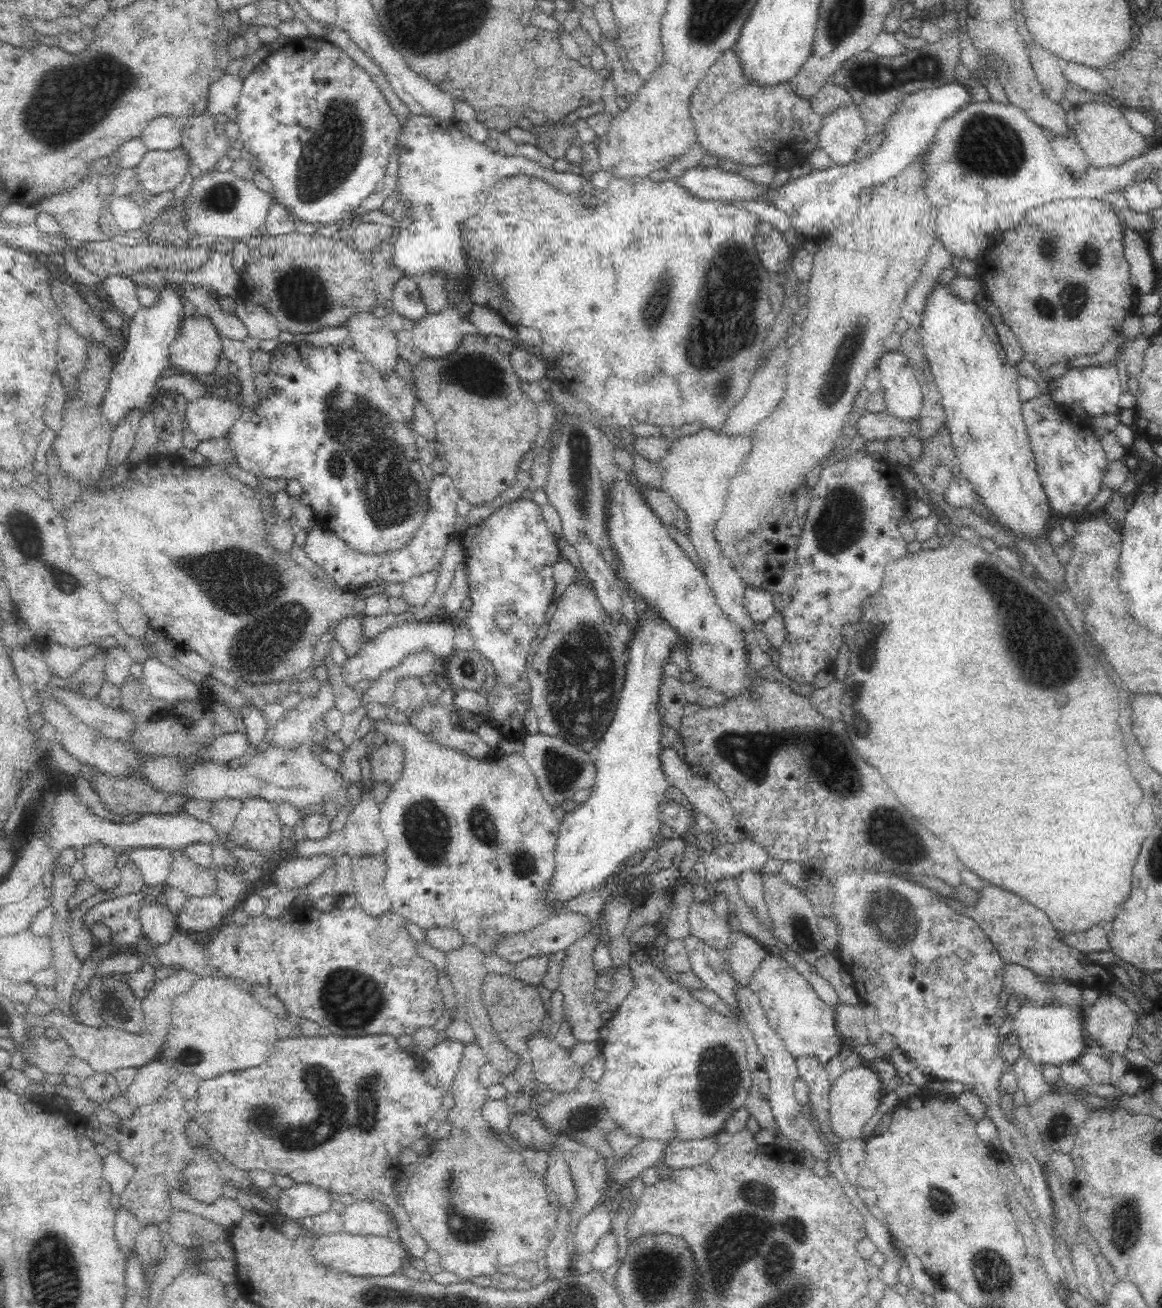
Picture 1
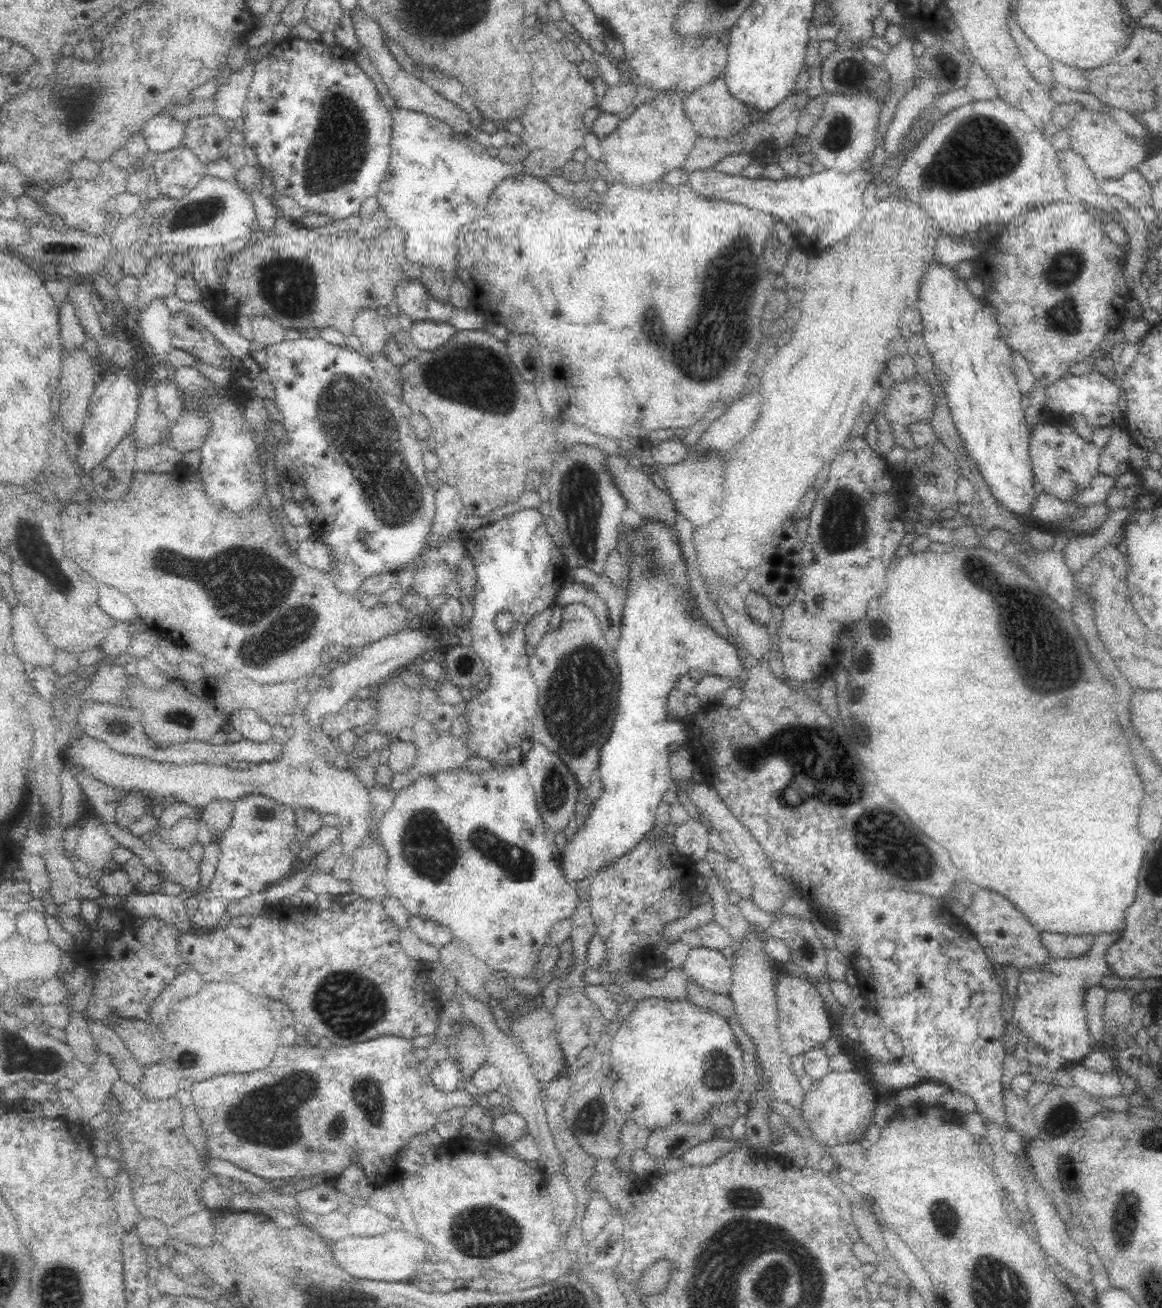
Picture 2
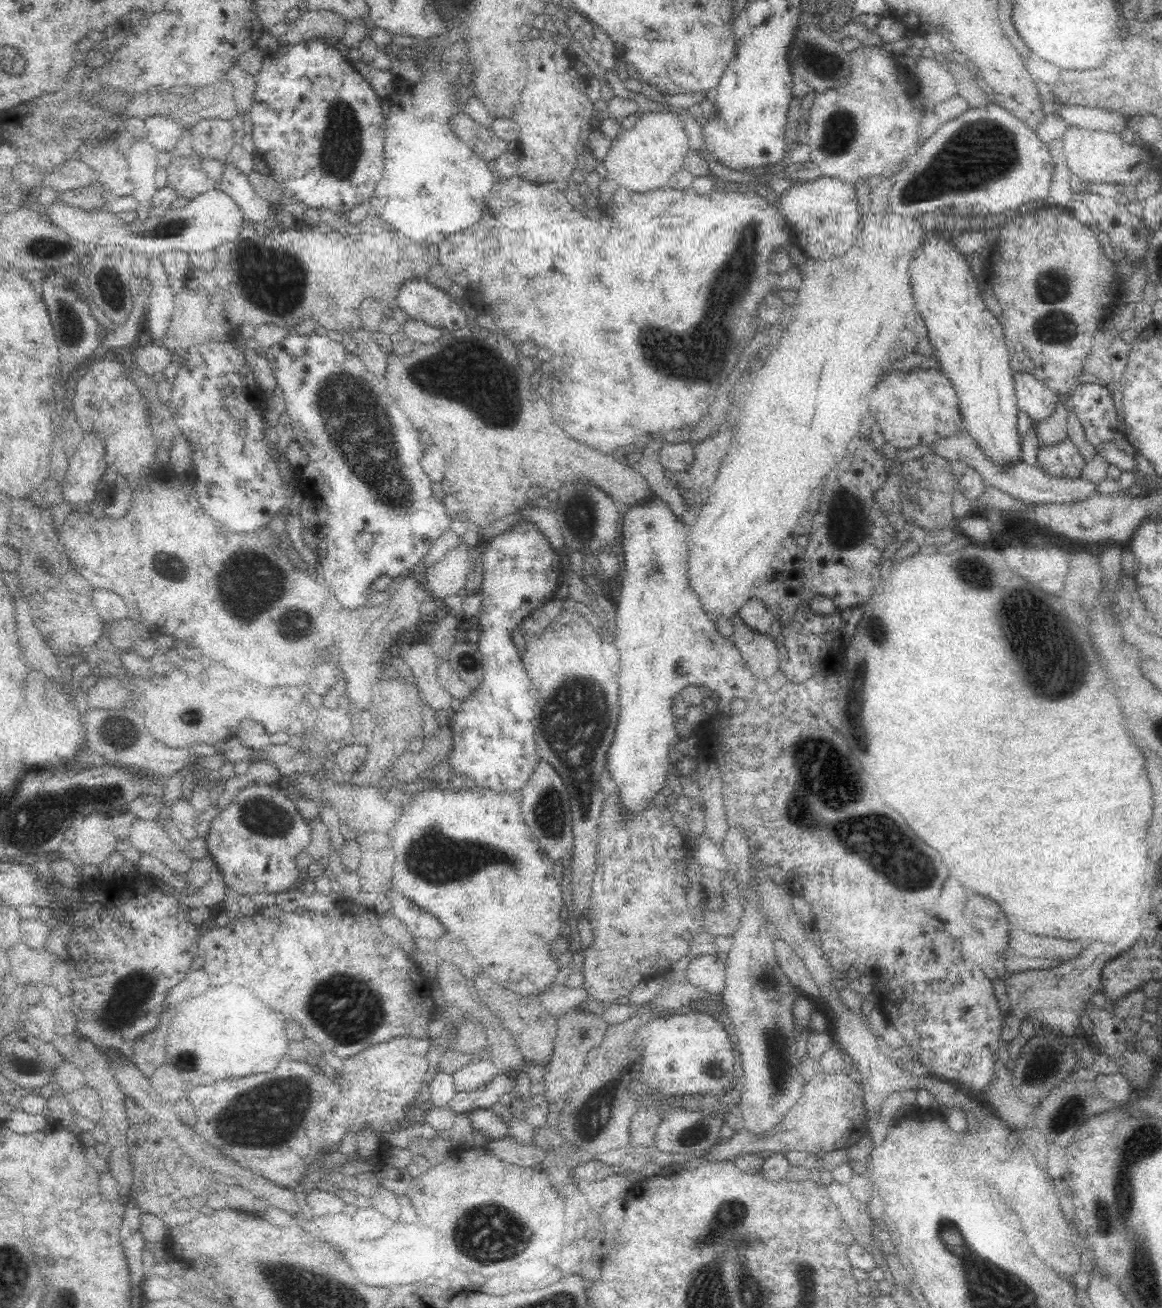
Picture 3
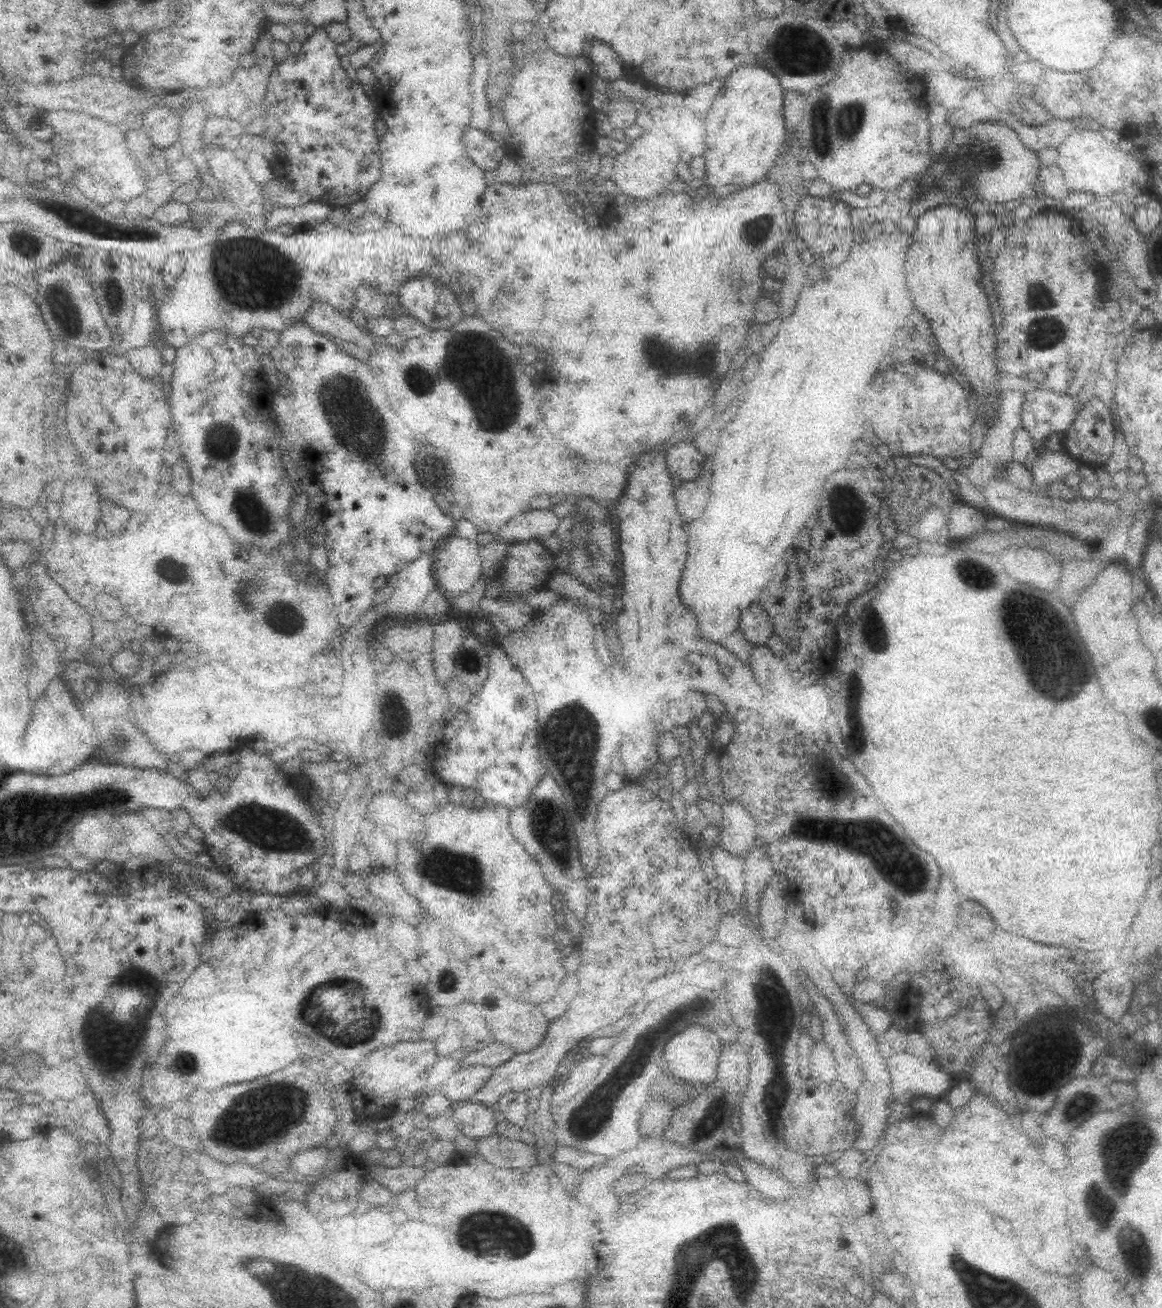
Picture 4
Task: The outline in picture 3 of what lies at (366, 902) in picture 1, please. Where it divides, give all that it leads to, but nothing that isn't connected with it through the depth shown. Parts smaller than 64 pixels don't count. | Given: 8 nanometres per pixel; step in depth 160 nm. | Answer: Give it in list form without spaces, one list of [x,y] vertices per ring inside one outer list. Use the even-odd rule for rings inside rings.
[[[393,848],[384,850],[368,850],[364,852],[362,864],[357,863],[358,874],[362,880],[362,888],[366,892],[386,892],[392,883],[395,855]]]

